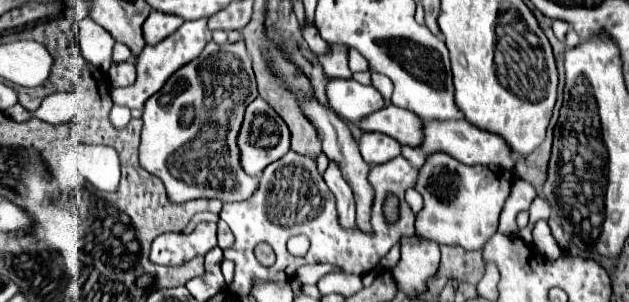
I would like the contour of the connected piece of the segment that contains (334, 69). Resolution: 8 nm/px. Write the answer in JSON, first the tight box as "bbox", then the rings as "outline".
{"bbox":[317,44,351,78],"outline":[[[329,44],[329,52],[327,54],[317,54],[319,64],[323,66],[325,74],[331,78],[349,78],[351,70],[347,66],[347,46],[337,46],[337,44]]]}

